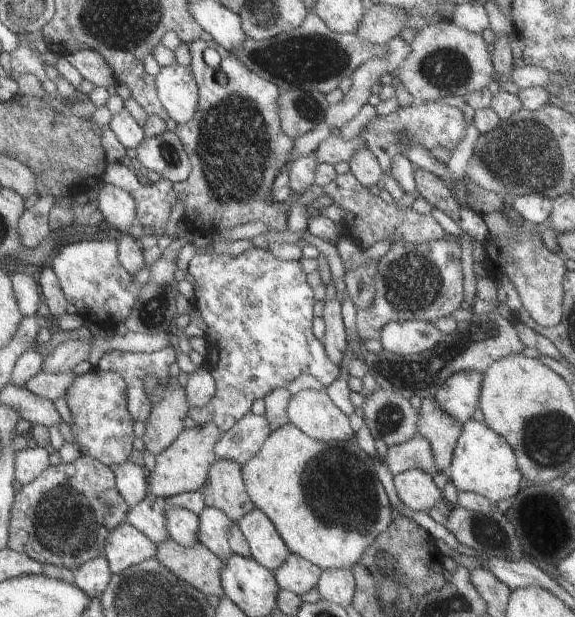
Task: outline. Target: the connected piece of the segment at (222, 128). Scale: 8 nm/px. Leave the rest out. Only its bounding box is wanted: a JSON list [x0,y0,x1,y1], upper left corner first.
[101,39,293,236]

